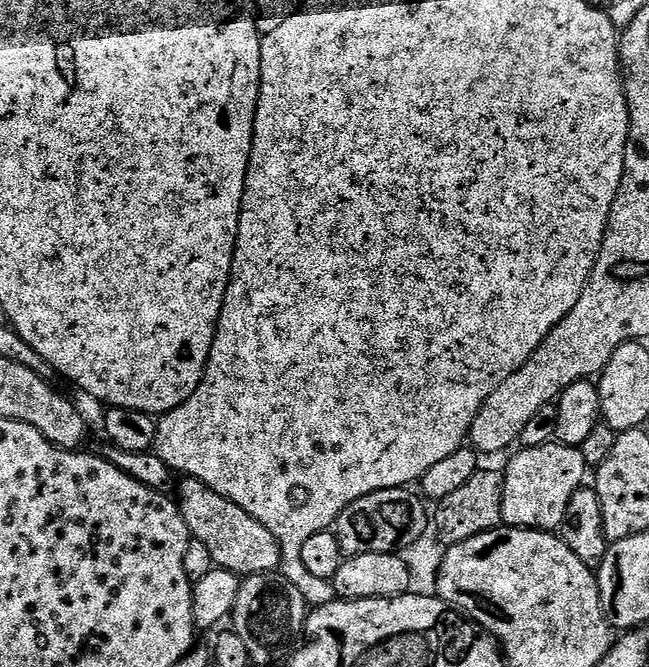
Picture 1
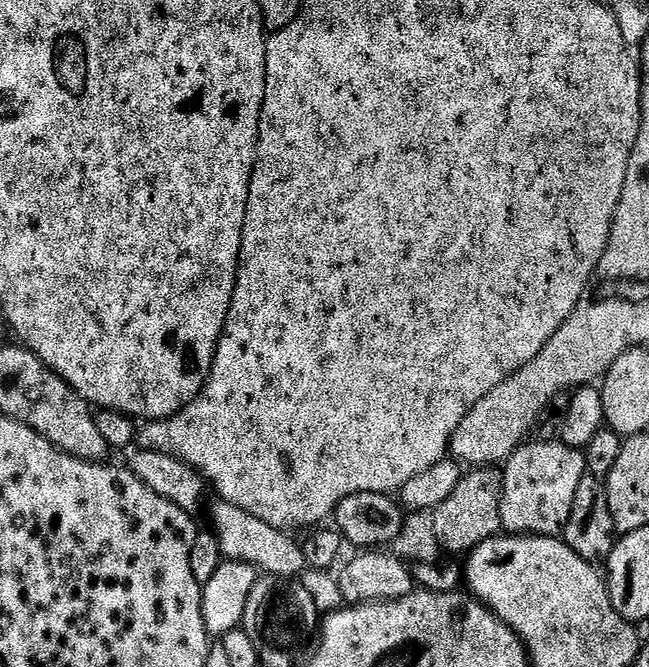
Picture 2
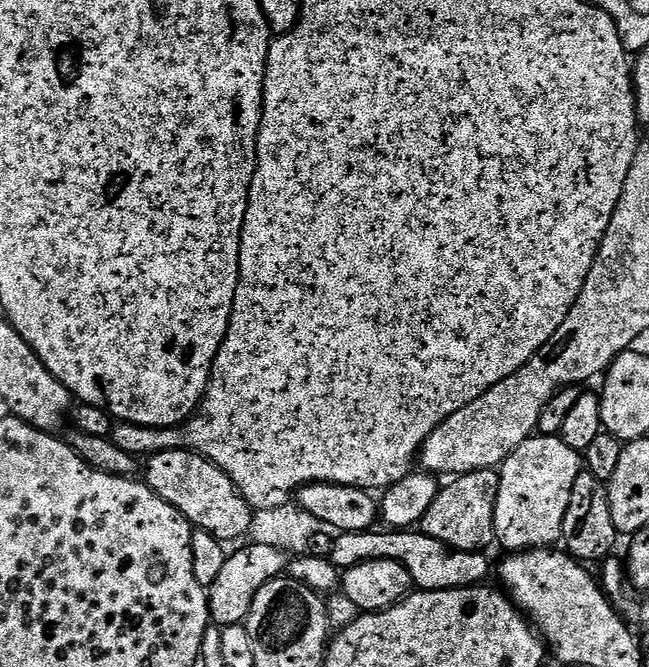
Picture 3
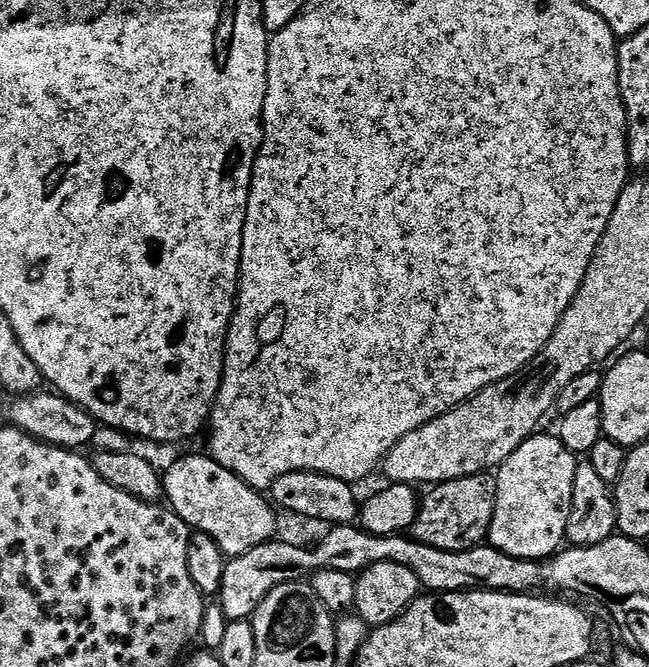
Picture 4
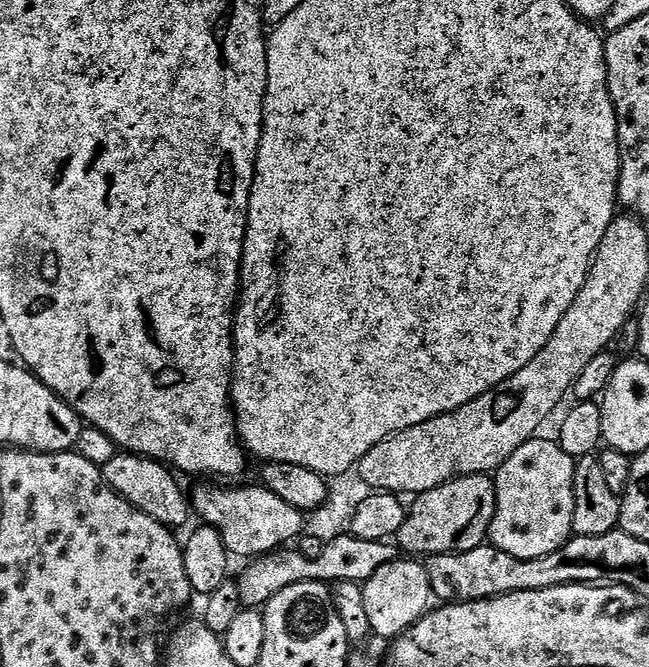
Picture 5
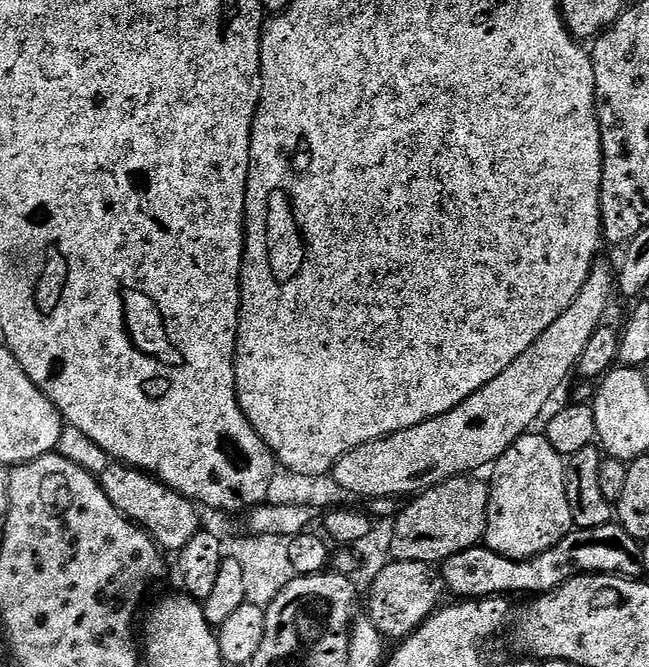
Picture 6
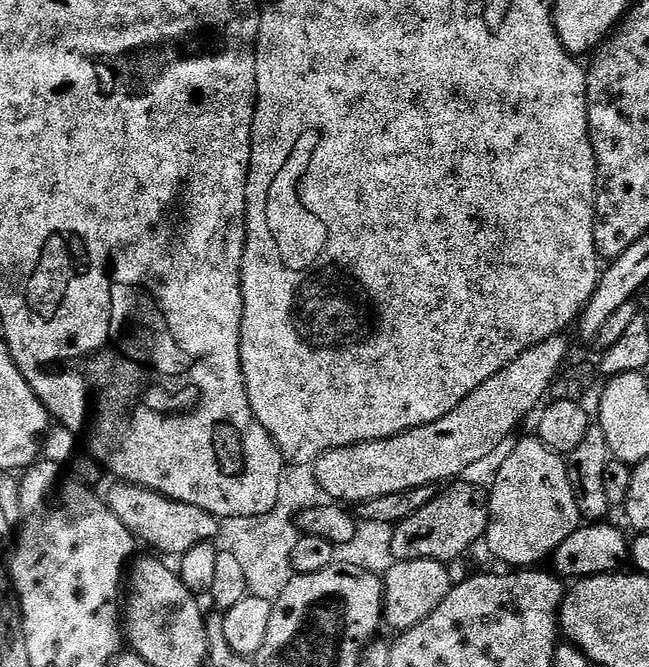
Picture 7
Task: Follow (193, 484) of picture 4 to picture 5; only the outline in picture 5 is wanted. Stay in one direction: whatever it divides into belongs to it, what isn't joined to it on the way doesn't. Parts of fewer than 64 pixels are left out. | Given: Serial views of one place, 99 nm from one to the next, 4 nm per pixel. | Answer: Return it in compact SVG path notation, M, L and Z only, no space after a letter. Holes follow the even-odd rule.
M208 482L201 483L190 492L191 509L203 519L205 525L213 527L218 531L224 549L233 557L240 556L245 560L252 560L262 555L270 554L283 547L284 542L288 542L306 530L306 516L300 509L290 506L288 500L281 498L276 492L266 486L242 486L236 488L220 488L210 486Z

